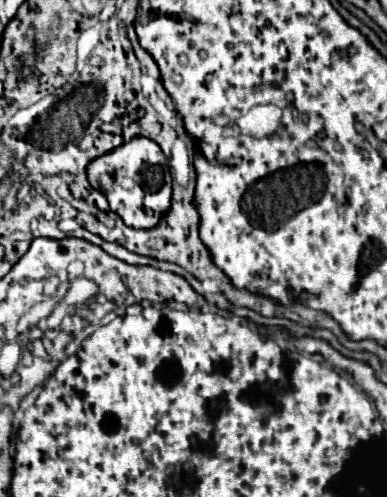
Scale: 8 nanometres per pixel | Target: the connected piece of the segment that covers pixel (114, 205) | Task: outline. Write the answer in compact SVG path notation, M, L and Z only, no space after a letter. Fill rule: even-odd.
M133 138L113 152L93 160L87 166L87 176L93 188L105 192L109 206L131 228L155 228L171 208L171 172L161 148L149 138ZM107 174L107 182L101 178Z

